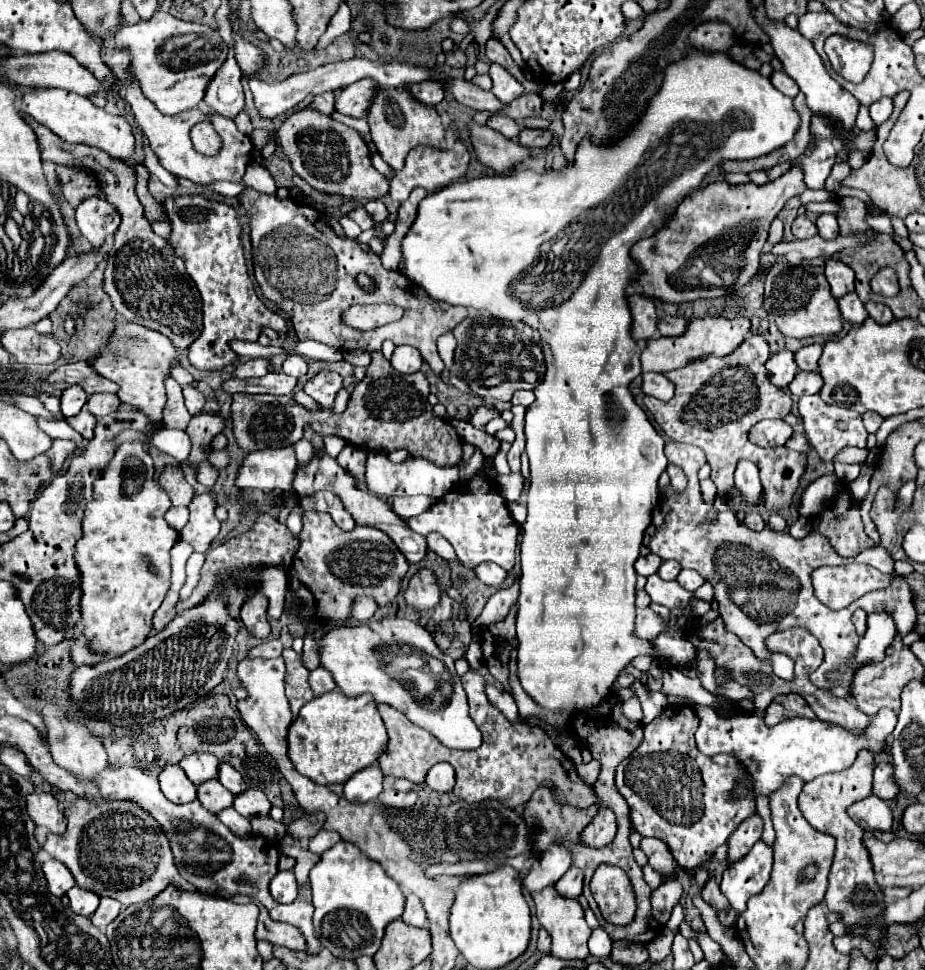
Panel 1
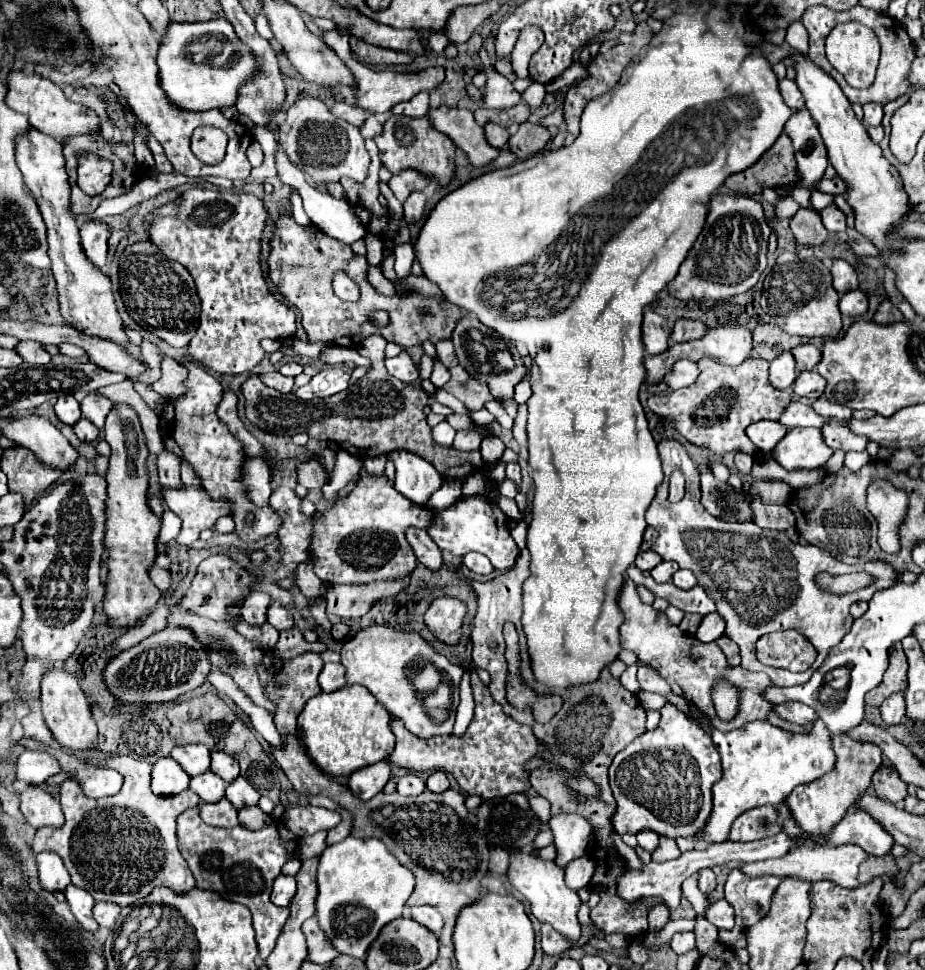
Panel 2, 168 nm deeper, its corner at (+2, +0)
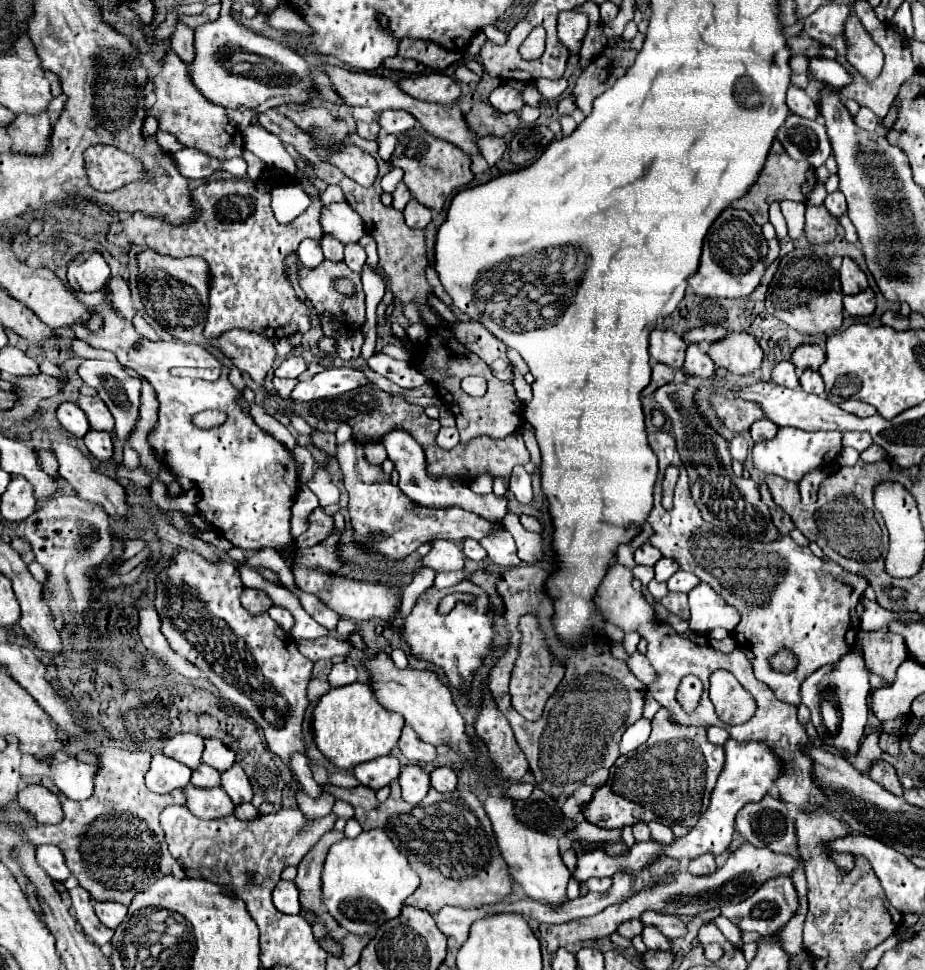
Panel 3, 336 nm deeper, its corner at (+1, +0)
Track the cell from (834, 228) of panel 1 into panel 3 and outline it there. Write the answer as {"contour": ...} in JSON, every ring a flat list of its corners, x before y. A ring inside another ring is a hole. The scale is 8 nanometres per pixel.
{"contour":[[840,190,828,194,824,206,826,206,828,212,830,212,832,216,836,216,836,218,840,218,842,214,846,214,846,198,844,198,844,194,842,194]]}

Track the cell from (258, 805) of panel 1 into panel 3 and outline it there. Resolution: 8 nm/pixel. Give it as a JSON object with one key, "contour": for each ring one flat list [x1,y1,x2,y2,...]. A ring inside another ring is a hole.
{"contour":[[234,762,232,768,228,768,222,774,222,788,226,790,226,794,232,798,234,804,244,804,252,800,252,786,248,782,248,776,244,774,242,766,238,762]]}

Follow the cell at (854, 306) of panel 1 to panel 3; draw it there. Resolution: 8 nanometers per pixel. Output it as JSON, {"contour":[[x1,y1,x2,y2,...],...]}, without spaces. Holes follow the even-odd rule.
{"contour":[[870,288,854,294,854,296,844,296,844,310,850,316,870,316,876,308,874,292]]}

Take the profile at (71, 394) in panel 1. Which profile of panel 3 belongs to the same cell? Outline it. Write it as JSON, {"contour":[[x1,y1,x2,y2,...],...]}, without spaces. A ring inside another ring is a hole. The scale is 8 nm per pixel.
{"contour":[[70,402,58,408,58,422,62,424,62,428,72,432,76,438,84,438,84,434,90,430,86,414,76,404,70,404]]}

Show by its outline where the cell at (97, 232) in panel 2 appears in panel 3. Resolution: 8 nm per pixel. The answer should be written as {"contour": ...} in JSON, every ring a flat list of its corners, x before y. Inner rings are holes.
{"contour":[[96,252,74,258,68,264,68,284,74,292,96,292,110,280,110,268]]}

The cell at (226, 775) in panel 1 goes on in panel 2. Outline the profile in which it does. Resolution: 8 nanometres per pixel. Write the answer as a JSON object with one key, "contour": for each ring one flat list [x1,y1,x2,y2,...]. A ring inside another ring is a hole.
{"contour":[[211,752,211,772,221,776,227,784,239,778,239,764,223,752]]}

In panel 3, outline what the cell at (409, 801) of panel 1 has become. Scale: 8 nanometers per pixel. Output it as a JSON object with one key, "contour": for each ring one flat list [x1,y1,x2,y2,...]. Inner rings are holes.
{"contour":[[420,764,404,766,398,780,402,786,404,802,410,802,412,806,418,806,430,788,430,772]]}

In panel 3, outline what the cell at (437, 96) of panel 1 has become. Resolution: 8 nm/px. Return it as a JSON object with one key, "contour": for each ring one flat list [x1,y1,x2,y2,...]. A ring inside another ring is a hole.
{"contour":[[386,110,386,112,380,112,378,124,388,134,400,134,414,128,416,120,412,118,412,114,406,114,404,110]]}

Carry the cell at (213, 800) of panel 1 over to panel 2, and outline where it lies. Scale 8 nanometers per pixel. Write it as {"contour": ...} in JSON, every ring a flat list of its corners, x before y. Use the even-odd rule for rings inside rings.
{"contour":[[207,770,205,774,193,776,189,788,203,800,203,802,219,802,225,794,227,782,223,782,217,774]]}

